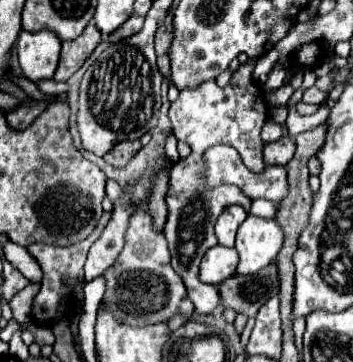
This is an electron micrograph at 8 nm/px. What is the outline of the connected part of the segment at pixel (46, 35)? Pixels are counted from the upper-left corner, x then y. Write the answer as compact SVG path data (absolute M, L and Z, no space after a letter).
M21 31L17 41L17 59L23 75L31 81L51 79L61 51L61 39L53 31Z

